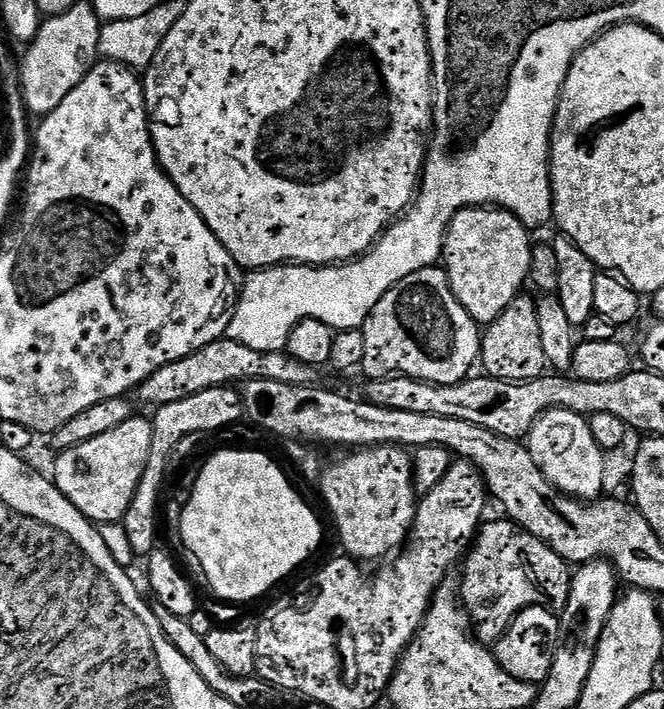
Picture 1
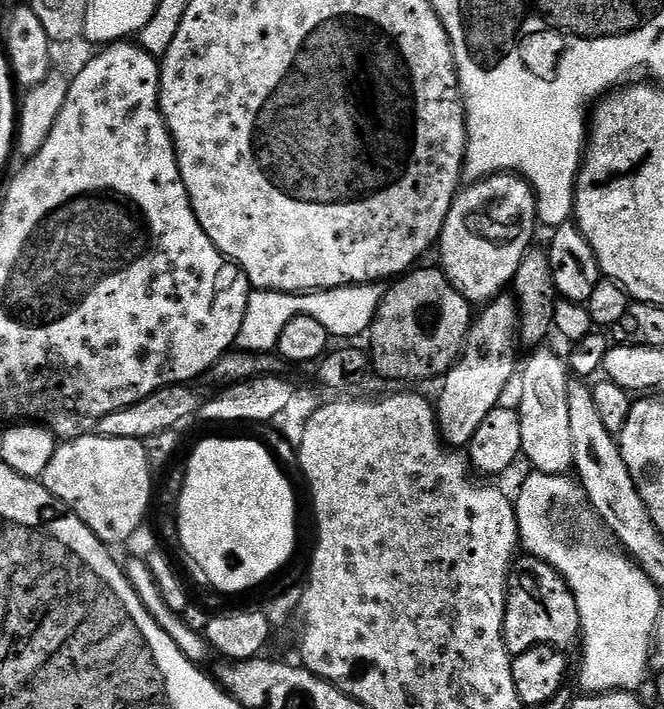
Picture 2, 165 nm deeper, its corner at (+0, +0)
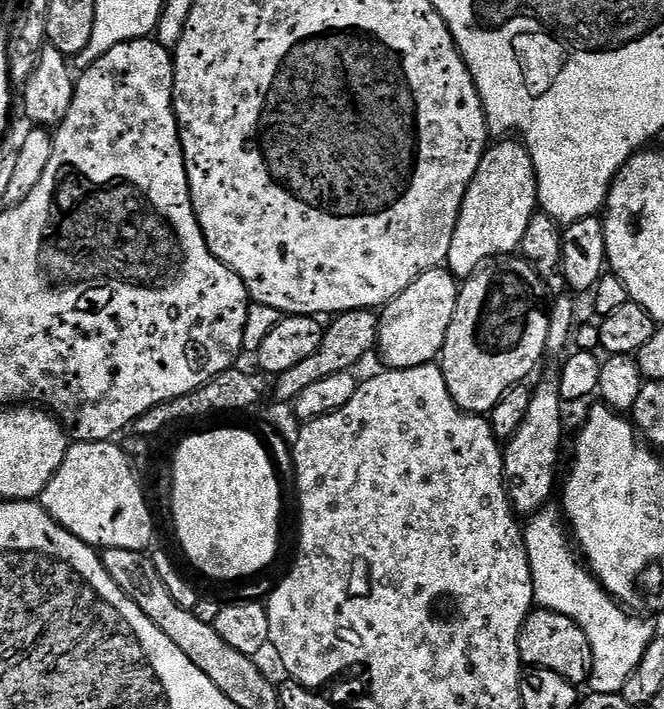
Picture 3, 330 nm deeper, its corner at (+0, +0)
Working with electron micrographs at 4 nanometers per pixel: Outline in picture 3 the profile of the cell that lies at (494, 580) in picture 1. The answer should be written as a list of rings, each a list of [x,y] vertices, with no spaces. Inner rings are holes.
[[[533,607],[520,631],[520,663],[528,668],[554,670],[572,684],[587,685],[592,679],[592,651],[590,638],[566,614],[558,614],[549,608]]]

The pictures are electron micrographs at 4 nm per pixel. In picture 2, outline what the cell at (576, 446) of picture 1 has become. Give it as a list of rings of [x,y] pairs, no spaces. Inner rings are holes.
[[[541,346],[531,353],[528,365],[523,365],[520,380],[520,425],[522,426],[522,456],[532,460],[531,467],[538,472],[567,473],[573,467],[574,442],[570,438],[570,406],[568,405],[568,381],[570,368],[556,352]]]

